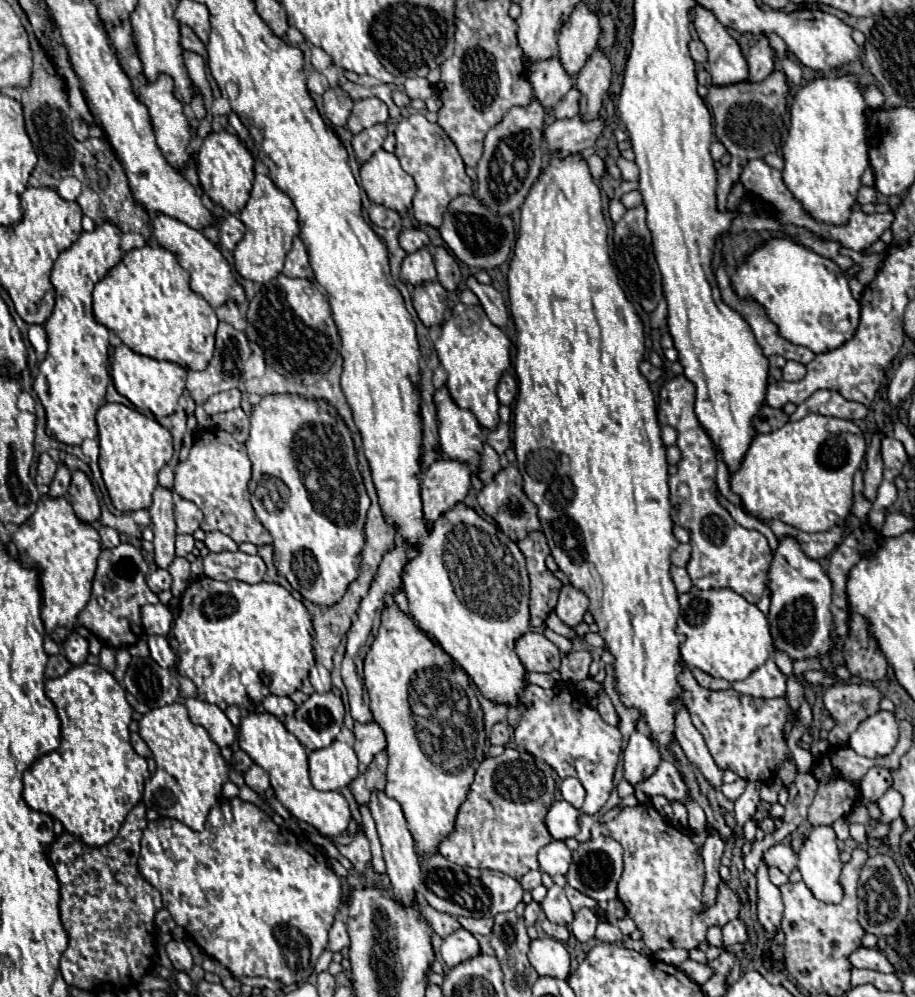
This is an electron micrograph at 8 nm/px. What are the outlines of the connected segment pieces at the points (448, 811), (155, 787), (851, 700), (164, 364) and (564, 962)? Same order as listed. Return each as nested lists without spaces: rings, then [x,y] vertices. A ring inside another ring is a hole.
[[[385,604],[379,634],[365,656],[365,688],[371,698],[373,718],[377,724],[381,724],[387,736],[389,766],[385,794],[401,804],[417,846],[417,854],[421,856],[421,852],[425,852],[423,858],[429,858],[437,852],[437,844],[449,836],[449,832],[453,832],[457,810],[469,792],[469,784],[473,782],[479,758],[485,750],[483,708],[477,702],[475,686],[471,678],[453,662],[453,658],[441,646],[437,646],[405,612],[401,612],[397,606]]]
[[[173,702],[143,714],[139,720],[139,734],[151,748],[157,762],[155,774],[145,784],[145,806],[161,816],[187,824],[191,830],[201,830],[209,810],[221,796],[223,784],[229,780],[229,766],[223,760],[219,746],[209,738],[203,726],[197,726],[189,720],[187,708],[181,702]]]
[[[845,684],[827,690],[823,702],[837,722],[829,732],[829,742],[845,744],[865,718],[869,718],[873,712],[879,712],[881,698],[883,694],[867,684]]]
[[[121,344],[113,352],[111,376],[113,376],[113,384],[115,384],[117,392],[121,396],[125,396],[127,400],[131,400],[137,410],[141,410],[141,412],[149,410],[155,418],[163,418],[163,416],[169,416],[175,412],[177,400],[185,390],[187,370],[175,362],[155,360],[155,358],[137,354],[131,348],[127,348],[125,344]]]
[[[535,938],[529,948],[529,962],[539,976],[569,978],[569,952],[555,938]]]

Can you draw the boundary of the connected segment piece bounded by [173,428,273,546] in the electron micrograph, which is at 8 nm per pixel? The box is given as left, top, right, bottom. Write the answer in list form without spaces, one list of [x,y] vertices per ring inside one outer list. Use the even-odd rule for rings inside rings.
[[[209,428],[197,436],[187,460],[177,464],[173,490],[181,498],[191,500],[201,508],[201,512],[205,514],[201,528],[205,532],[219,530],[231,536],[237,544],[251,542],[255,546],[265,546],[271,544],[273,538],[253,512],[247,490],[249,478],[251,478],[251,462],[245,446],[239,444],[229,432],[219,428]]]

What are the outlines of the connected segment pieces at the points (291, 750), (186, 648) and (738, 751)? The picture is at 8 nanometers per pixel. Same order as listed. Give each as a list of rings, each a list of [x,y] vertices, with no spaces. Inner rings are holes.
[[[251,710],[241,718],[239,724],[239,746],[243,752],[249,754],[249,758],[261,766],[265,772],[269,772],[271,786],[275,790],[275,798],[299,820],[309,822],[315,826],[321,834],[337,838],[343,830],[347,830],[351,812],[345,802],[345,798],[339,792],[321,792],[315,790],[309,780],[307,770],[307,750],[301,746],[301,742],[283,726],[281,720],[277,720],[269,712],[257,712]]]
[[[201,576],[183,592],[181,612],[173,624],[173,634],[179,642],[177,670],[197,684],[197,696],[201,700],[207,696],[207,702],[217,704],[221,710],[235,704],[247,712],[251,710],[251,700],[261,704],[263,698],[271,694],[289,696],[295,690],[301,690],[303,680],[315,666],[311,616],[307,608],[279,584],[247,584],[239,580],[217,582]],[[197,658],[201,658],[201,676],[195,672]]]
[[[681,660],[683,672],[677,676],[677,682],[683,690],[681,698],[685,708],[689,708],[695,728],[703,734],[705,744],[721,770],[733,770],[739,778],[745,780],[769,780],[777,774],[783,760],[787,760],[789,748],[783,738],[783,724],[787,720],[787,702],[785,698],[753,698],[729,690],[707,690],[697,684],[687,664]]]

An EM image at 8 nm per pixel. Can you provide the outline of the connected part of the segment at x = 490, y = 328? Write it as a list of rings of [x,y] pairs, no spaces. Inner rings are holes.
[[[461,302],[451,310],[449,320],[443,324],[443,334],[435,342],[439,360],[449,374],[447,388],[453,400],[457,406],[471,410],[477,416],[479,424],[489,430],[499,424],[499,400],[495,388],[501,374],[511,366],[510,346],[511,342],[505,332],[487,318],[481,306],[473,308]]]

